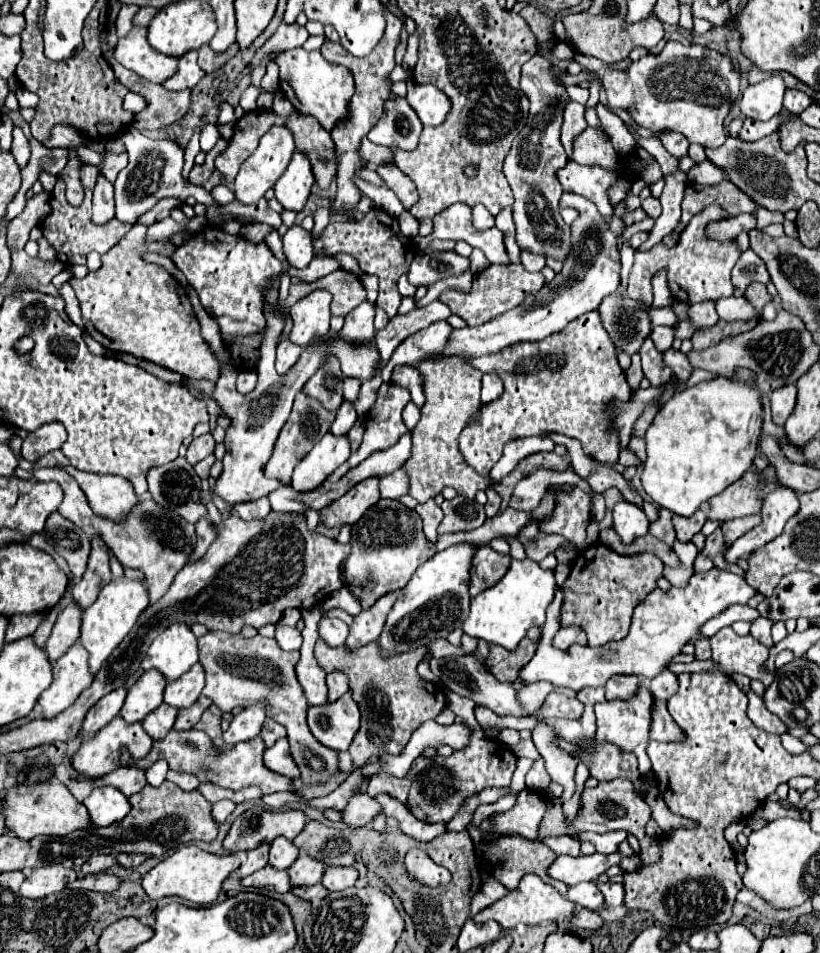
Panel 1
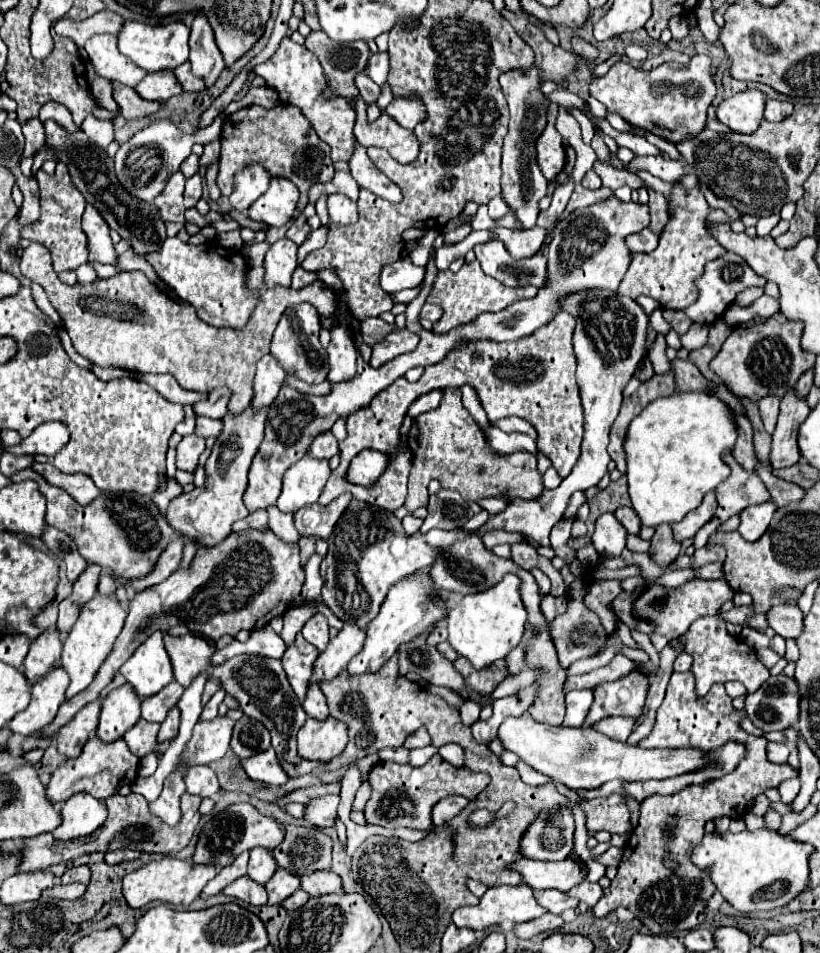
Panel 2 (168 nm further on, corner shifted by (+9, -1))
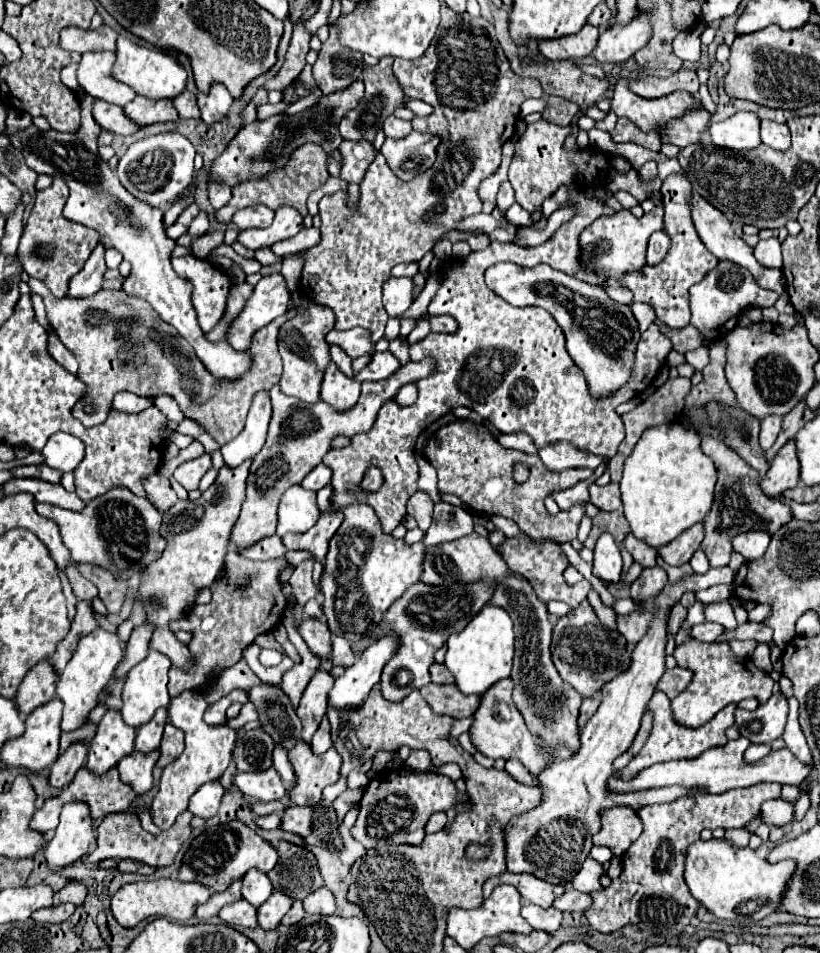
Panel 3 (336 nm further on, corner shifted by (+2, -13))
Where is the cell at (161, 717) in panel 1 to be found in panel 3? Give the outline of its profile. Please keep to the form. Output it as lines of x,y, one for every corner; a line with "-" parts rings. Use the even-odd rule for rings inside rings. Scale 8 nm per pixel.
159,750
155,752
131,752
127,754
119,764
119,774
121,774
121,780
125,784
131,784
131,788
141,796
141,794
147,794
151,788
153,788
153,768
155,768
155,762
159,758

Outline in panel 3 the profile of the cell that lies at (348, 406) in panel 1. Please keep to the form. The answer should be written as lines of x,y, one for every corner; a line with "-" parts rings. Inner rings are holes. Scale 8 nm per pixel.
321,462
319,466
315,466
315,468
305,476
305,480
303,480
301,484
303,484
305,488
309,488
309,490
321,490
325,484
331,482
331,476
333,476
331,468
327,468
327,466

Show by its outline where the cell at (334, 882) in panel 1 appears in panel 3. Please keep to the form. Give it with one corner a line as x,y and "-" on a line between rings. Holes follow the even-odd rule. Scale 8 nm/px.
317,888
315,892
311,892
305,900
303,900
305,912
307,914
333,914
337,910
335,904
335,896
329,888

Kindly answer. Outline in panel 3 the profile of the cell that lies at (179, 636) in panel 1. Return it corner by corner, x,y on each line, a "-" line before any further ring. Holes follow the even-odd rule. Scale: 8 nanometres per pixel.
149,650
147,658
141,660
135,668
131,668
131,672
127,674
125,686
123,686
123,720
129,726
143,726
145,722
149,722
153,718
153,714
157,712
157,708
167,708
169,706
169,692
167,692
167,672
171,668
171,660
157,652
157,650

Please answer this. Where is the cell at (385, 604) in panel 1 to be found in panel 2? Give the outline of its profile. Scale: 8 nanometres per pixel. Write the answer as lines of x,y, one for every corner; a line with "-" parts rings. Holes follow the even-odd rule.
344,624
338,636
332,638
328,648
320,652
320,656
316,658
308,684
320,684
324,680
336,678
344,670
344,664
348,664
348,660
352,660
352,656
356,656
356,652
360,652
362,646
364,630

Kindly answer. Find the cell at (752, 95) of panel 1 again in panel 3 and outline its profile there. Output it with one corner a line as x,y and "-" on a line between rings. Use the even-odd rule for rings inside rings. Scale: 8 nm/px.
737,112
735,116
711,124
709,134
713,138
715,146
733,148
733,150
751,150
755,146
761,146
759,140
759,116
755,112

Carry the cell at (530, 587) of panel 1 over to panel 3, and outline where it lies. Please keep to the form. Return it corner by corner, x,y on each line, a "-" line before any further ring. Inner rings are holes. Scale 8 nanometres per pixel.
487,604
461,632
453,634
447,640
445,666
455,676
455,684
463,694
483,694
499,678
511,674
513,656
515,656
515,632
513,620
499,606

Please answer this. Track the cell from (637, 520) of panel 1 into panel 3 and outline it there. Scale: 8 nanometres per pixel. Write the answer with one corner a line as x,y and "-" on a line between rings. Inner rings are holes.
607,532
597,540
595,546
595,560
593,560
593,574
601,580
609,582
619,582
621,580
621,550
607,536

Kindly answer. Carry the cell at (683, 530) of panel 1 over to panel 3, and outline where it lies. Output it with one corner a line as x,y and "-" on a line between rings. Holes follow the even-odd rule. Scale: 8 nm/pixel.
661,566
645,568
641,576
631,584
631,598
645,600
649,596
657,596
667,584
667,572

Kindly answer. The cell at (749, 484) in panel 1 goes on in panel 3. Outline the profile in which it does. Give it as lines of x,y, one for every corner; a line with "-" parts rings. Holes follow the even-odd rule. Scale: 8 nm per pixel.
703,522
687,528
681,536
677,536
673,542
661,546
657,552
661,554
661,558
671,564
671,566
681,566
685,562
689,562
689,558
693,556
693,552
699,548
703,540

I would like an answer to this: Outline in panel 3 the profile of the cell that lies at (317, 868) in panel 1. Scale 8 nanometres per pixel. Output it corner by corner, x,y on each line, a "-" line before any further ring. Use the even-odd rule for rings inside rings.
273,892
269,896
269,900
259,906
259,926
263,930
273,930
281,924
281,918
287,914
287,910
291,908
293,900
289,896
283,896
283,892

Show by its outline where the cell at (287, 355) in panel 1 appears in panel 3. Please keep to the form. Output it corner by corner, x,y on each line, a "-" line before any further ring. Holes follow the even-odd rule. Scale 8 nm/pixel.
267,390
257,392
253,396
253,404
249,408
249,416
247,416
247,424
243,432
231,442
227,442
225,446
221,446
225,464
239,466
243,460
257,456
259,448
263,448
265,444
271,414
273,414
273,408
271,408
269,392

